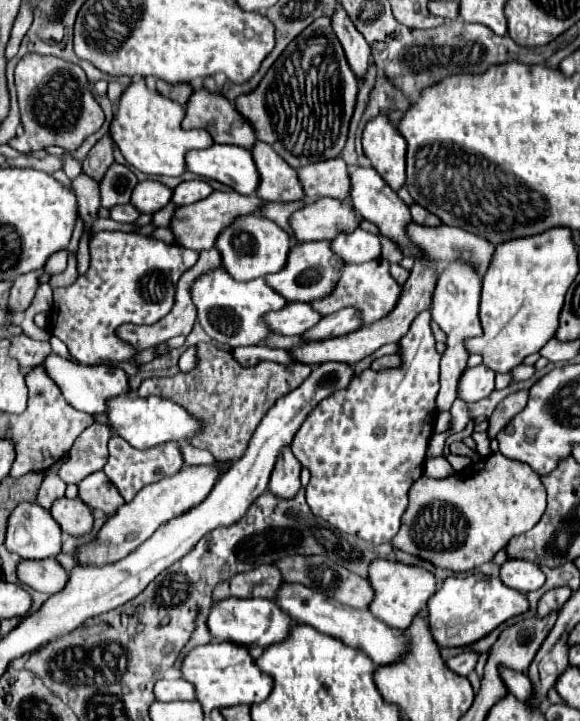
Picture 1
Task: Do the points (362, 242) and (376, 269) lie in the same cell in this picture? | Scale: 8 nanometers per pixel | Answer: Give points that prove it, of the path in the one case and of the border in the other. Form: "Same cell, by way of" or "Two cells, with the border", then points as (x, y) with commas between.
Two cells, with the border (344, 263), (362, 264), (365, 262), (370, 262), (371, 260), (376, 260), (378, 257), (382, 257)

